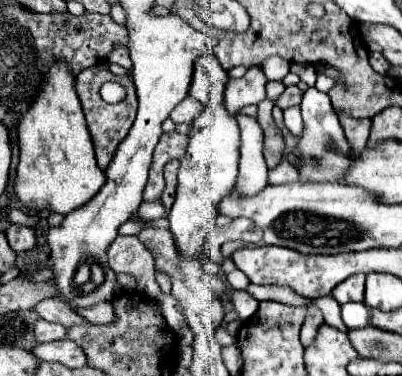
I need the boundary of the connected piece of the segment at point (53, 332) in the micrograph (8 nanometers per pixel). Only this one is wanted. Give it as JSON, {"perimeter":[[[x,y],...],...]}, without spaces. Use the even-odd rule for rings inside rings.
{"perimeter":[[[41,318],[35,322],[33,332],[35,332],[35,340],[37,340],[37,342],[61,340],[61,338],[65,338],[65,334],[67,334],[67,330],[63,330],[63,326],[53,324],[53,322],[47,322],[47,320],[41,320]]]}

